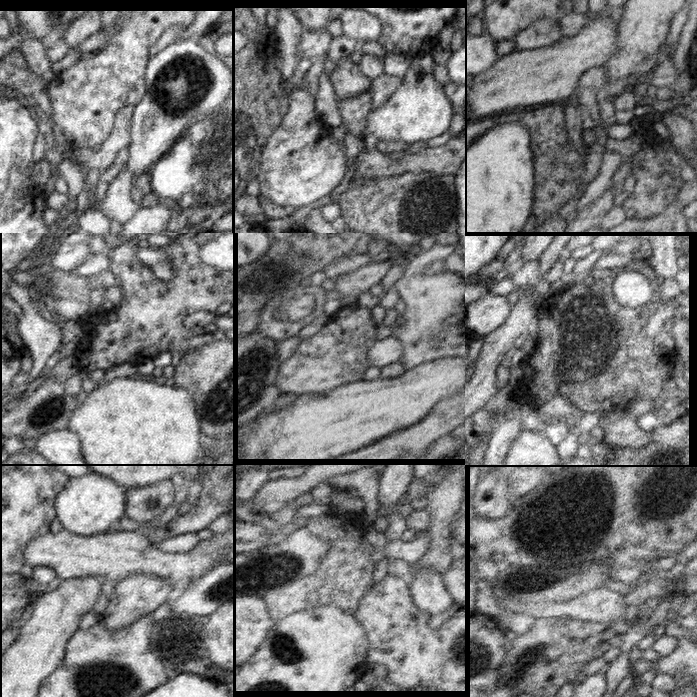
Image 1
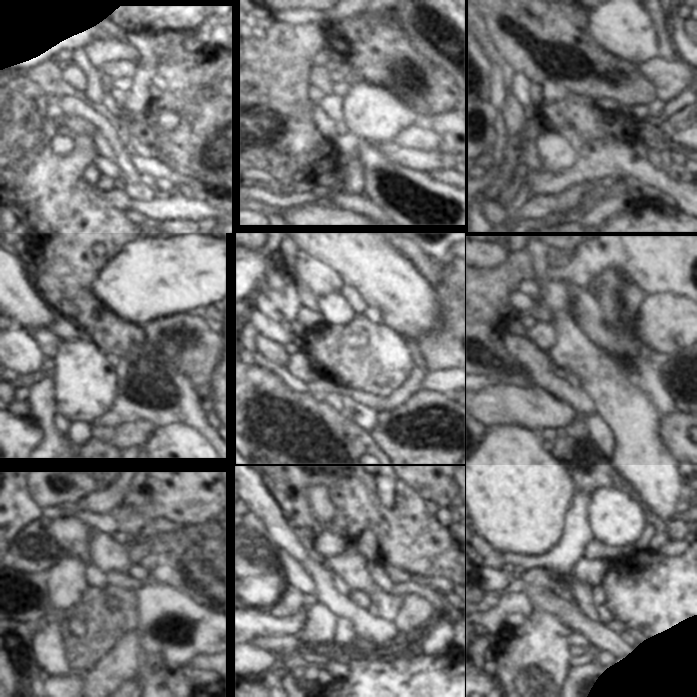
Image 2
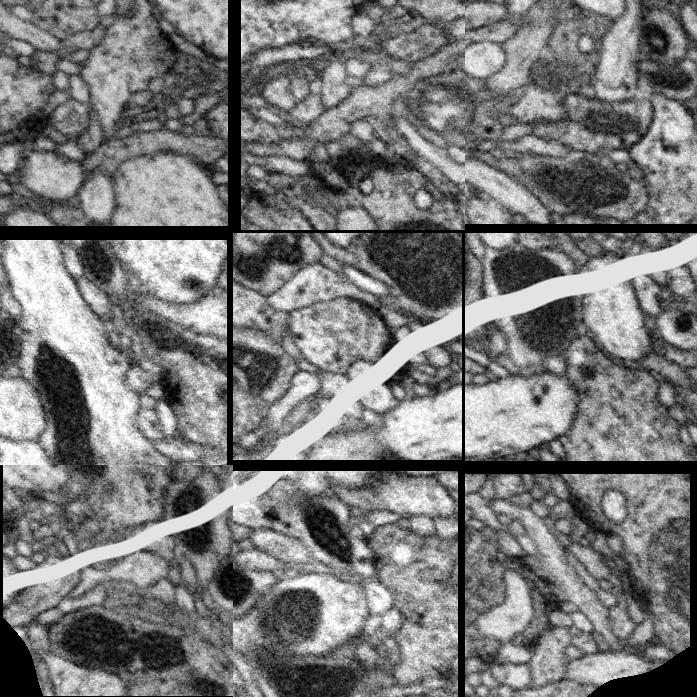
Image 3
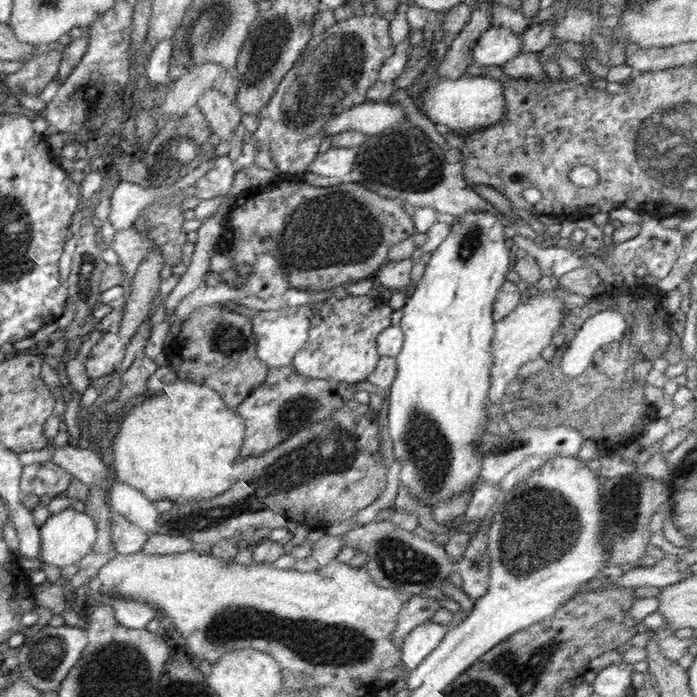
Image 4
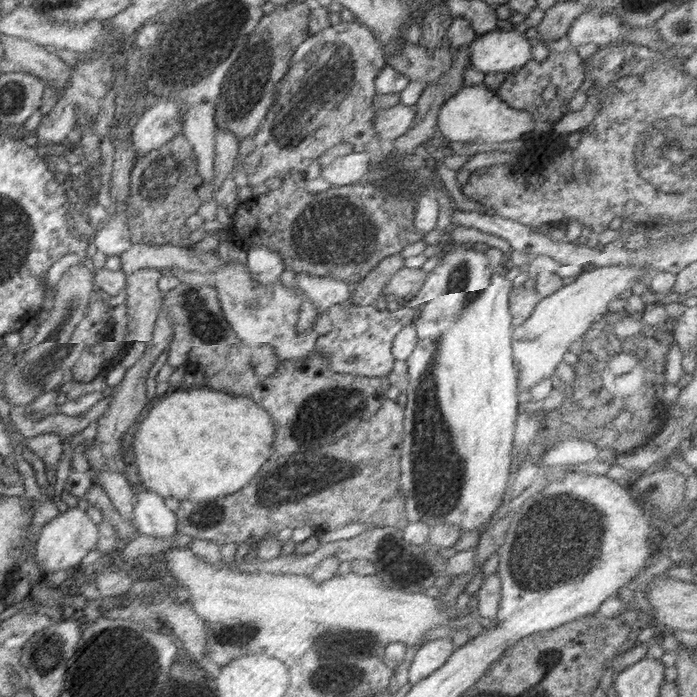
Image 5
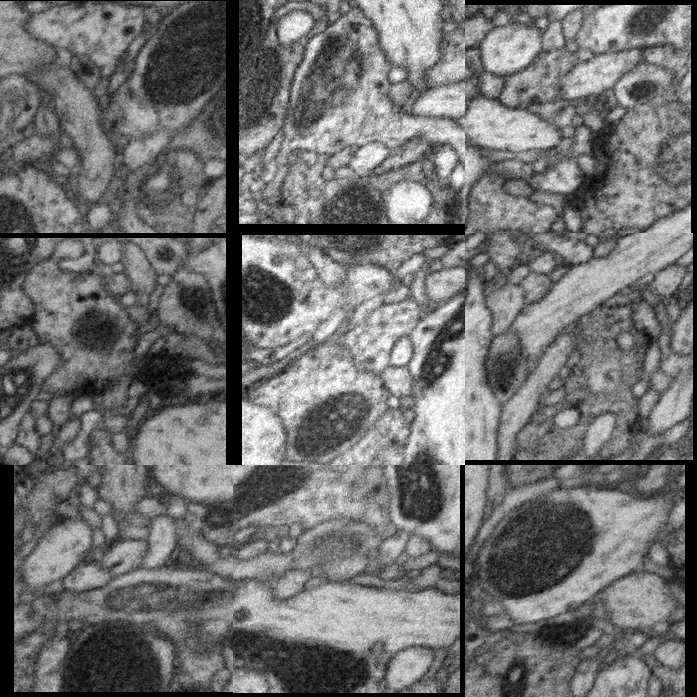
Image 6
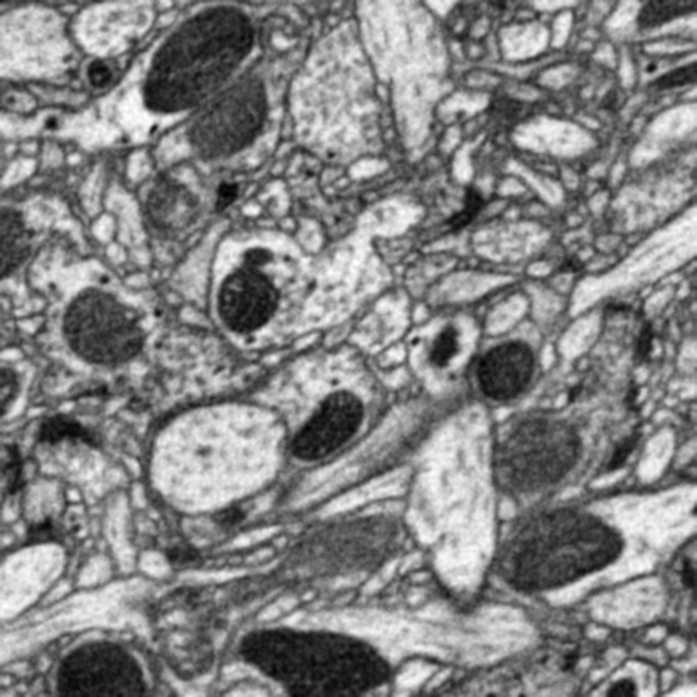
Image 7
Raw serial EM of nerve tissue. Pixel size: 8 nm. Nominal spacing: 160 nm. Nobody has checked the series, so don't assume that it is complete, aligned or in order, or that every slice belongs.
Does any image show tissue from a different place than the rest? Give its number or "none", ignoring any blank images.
none

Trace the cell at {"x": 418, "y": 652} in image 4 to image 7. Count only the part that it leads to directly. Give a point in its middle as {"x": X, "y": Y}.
{"x": 414, "y": 674}

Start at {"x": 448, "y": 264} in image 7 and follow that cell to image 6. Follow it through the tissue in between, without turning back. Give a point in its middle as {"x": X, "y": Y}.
{"x": 491, "y": 208}

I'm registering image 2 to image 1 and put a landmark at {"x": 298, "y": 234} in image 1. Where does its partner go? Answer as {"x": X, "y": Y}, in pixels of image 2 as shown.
{"x": 279, "y": 445}

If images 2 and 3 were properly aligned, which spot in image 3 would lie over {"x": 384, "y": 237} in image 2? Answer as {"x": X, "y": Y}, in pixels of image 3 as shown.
{"x": 319, "y": 475}

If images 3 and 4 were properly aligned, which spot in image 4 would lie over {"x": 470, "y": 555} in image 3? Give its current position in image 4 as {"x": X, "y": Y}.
{"x": 569, "y": 330}

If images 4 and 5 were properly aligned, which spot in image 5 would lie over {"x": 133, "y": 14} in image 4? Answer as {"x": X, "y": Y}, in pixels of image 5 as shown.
{"x": 127, "y": 21}

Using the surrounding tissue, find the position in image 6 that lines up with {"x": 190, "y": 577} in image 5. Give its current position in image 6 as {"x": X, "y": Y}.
{"x": 192, "y": 573}

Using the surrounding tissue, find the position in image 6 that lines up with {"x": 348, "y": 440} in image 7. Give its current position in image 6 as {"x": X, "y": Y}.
{"x": 357, "y": 442}

